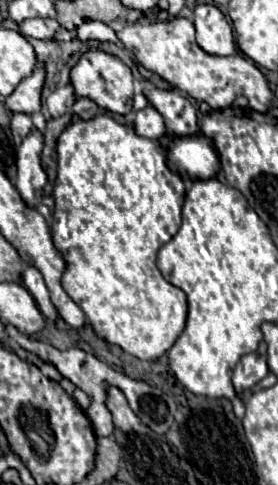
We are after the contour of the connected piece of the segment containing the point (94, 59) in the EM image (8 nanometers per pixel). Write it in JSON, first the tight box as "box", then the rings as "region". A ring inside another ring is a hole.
{"box":[70,51,132,115],"region":[[[86,51],[80,57],[80,61],[72,67],[70,83],[74,87],[76,97],[88,97],[96,101],[102,109],[108,109],[120,115],[126,115],[132,111],[132,73],[114,55],[108,55],[104,51]]]}

